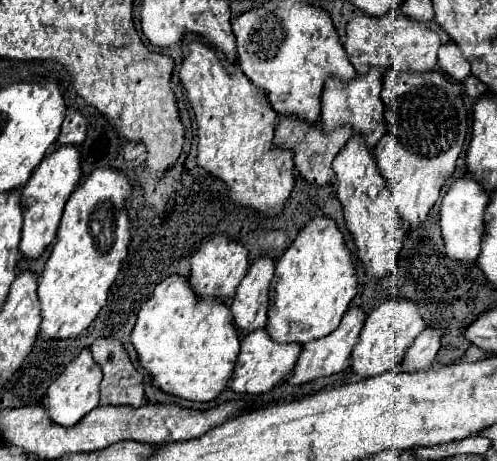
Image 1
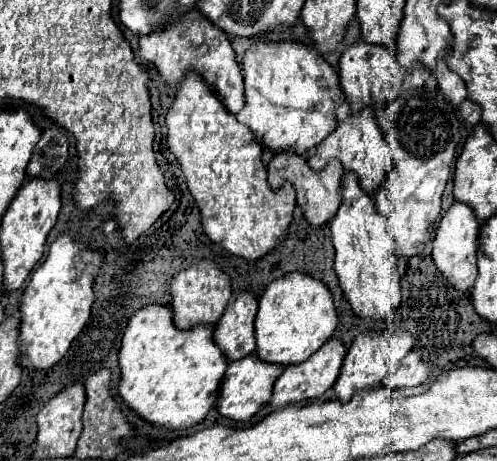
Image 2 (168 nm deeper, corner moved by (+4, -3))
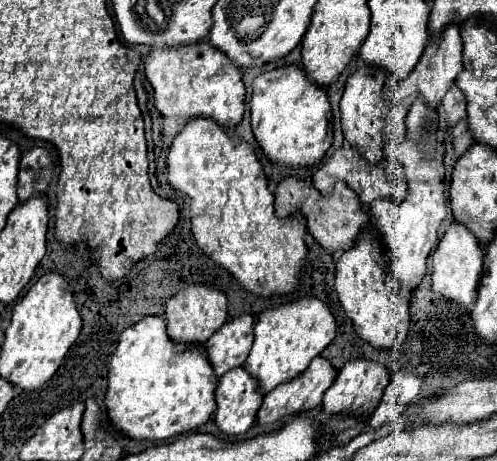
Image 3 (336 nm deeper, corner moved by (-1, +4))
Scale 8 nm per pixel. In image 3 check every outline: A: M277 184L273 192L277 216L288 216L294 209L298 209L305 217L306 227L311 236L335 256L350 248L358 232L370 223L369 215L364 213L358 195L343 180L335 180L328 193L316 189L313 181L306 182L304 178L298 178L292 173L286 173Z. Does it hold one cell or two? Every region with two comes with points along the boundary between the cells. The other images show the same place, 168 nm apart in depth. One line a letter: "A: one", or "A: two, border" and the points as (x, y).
A: one

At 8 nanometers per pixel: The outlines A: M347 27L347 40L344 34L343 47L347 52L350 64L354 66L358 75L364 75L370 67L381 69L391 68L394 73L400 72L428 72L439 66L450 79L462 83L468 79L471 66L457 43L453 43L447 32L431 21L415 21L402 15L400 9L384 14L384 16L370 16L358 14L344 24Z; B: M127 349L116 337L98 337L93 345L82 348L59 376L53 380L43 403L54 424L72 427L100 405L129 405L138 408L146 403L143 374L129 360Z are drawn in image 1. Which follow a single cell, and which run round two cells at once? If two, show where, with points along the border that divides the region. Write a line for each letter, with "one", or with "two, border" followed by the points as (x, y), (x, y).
A: two, border (449, 40), (438, 48), (438, 64)
B: two, border (90, 347), (91, 355), (101, 369), (99, 405)

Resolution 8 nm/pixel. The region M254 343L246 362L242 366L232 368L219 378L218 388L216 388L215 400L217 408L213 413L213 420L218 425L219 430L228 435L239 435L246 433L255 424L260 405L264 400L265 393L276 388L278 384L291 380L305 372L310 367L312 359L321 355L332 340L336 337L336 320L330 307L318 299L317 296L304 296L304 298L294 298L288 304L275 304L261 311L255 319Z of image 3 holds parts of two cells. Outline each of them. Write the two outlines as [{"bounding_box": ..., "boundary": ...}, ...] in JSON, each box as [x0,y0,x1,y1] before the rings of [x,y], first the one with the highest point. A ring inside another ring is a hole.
[{"bounding_box":[244,296,337,393],"boundary":[[[304,296],[304,298],[294,298],[288,304],[275,304],[261,311],[255,319],[254,343],[250,354],[246,359],[244,368],[250,372],[251,376],[258,379],[259,387],[262,393],[268,393],[278,384],[291,380],[305,372],[310,367],[312,359],[321,355],[332,340],[336,337],[337,327],[336,320],[330,307],[318,299],[317,296]]]},{"bounding_box":[213,365,265,435],"boundary":[[[244,365],[232,368],[219,378],[218,388],[216,388],[215,400],[217,408],[213,413],[213,420],[218,425],[219,430],[228,435],[239,435],[246,433],[255,424],[260,405],[264,400],[265,393],[259,387],[258,379],[250,375]]]}]

